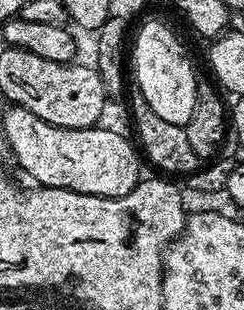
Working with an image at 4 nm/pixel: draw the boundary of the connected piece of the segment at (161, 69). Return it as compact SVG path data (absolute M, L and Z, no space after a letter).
M147 21L135 37L135 46L129 49L129 69L135 72L134 88L145 95L145 103L153 107L168 123L184 126L193 115L193 103L197 103L197 83L200 78L191 66L191 57L179 37L167 25L159 21Z

